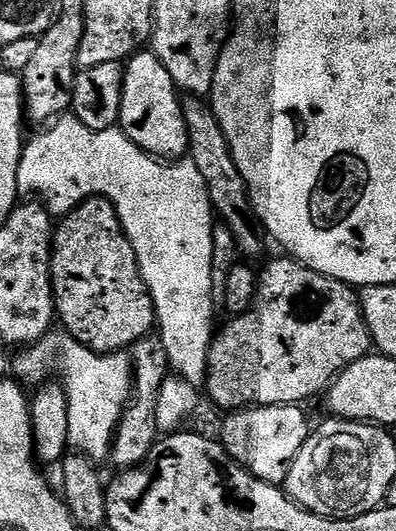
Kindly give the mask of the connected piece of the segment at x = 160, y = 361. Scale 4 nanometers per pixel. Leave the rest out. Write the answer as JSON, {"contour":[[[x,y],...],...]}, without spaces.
{"contour":[[[153,332],[147,334],[142,340],[138,340],[130,348],[131,357],[134,359],[132,364],[132,397],[120,418],[120,424],[116,428],[116,437],[112,439],[112,453],[110,462],[120,466],[116,468],[135,468],[140,463],[148,459],[148,454],[158,441],[158,427],[156,424],[156,405],[158,404],[158,396],[162,384],[170,377],[170,367],[168,365],[168,357],[166,356],[166,348],[162,344],[159,333]]]}

